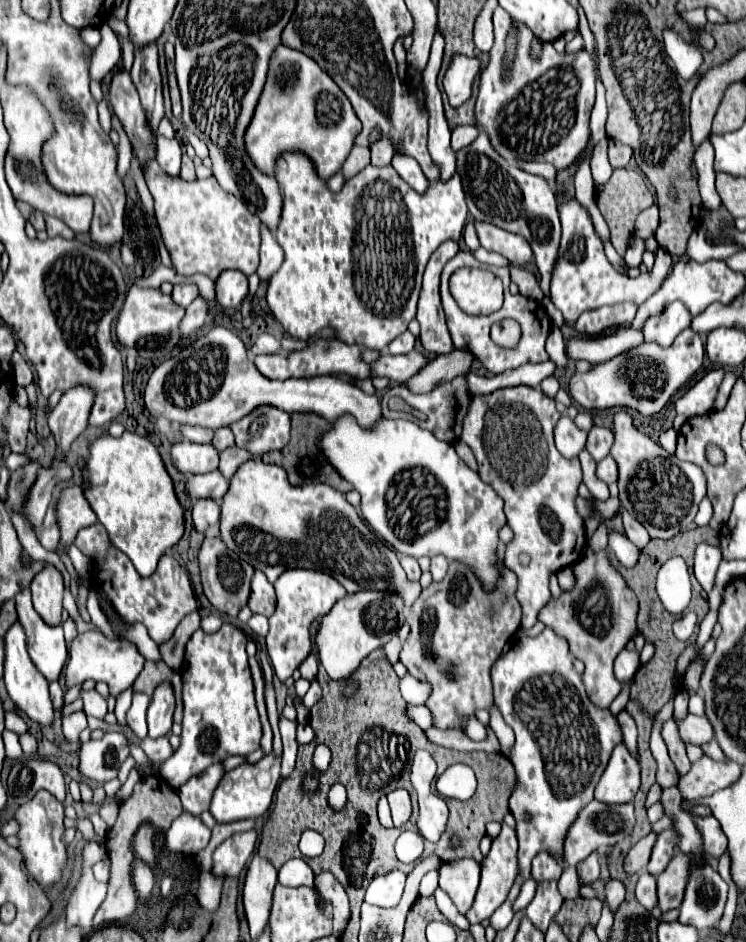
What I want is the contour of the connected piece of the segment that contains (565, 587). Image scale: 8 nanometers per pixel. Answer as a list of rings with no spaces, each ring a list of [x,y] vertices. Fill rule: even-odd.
[[[564,568],[564,570],[558,572],[558,584],[560,584],[562,592],[572,590],[574,588],[574,582],[576,582],[576,578],[574,578],[574,570],[572,568]]]

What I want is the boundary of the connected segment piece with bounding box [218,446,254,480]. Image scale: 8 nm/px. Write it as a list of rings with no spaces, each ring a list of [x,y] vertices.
[[[232,446],[232,448],[220,452],[220,466],[218,466],[218,470],[224,474],[224,478],[230,480],[234,476],[234,472],[238,470],[238,466],[242,462],[246,462],[246,460],[254,460],[254,456],[248,454],[246,450],[242,450],[242,448]]]

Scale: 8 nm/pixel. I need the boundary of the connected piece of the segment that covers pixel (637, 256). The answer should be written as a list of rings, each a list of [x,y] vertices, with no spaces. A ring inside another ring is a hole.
[[[634,237],[624,256],[625,264],[628,268],[636,268],[642,262],[642,255],[645,251],[645,241]]]

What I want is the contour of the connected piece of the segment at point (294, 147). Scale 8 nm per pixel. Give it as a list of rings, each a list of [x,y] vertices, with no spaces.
[[[278,44],[272,58],[270,58],[266,84],[264,84],[264,90],[262,90],[260,100],[256,104],[252,122],[248,124],[248,130],[244,134],[246,154],[250,156],[254,166],[258,166],[258,170],[262,174],[274,176],[276,160],[284,152],[300,152],[300,154],[304,154],[312,160],[316,174],[322,180],[328,180],[344,164],[344,160],[350,154],[350,148],[352,148],[354,138],[360,132],[360,128],[362,128],[362,124],[360,124],[358,116],[352,112],[352,106],[350,106],[348,98],[340,92],[340,88],[332,82],[332,78],[328,78],[328,74],[324,74],[324,70],[312,58],[308,58],[306,54],[302,54],[298,50],[292,50],[284,44]]]

